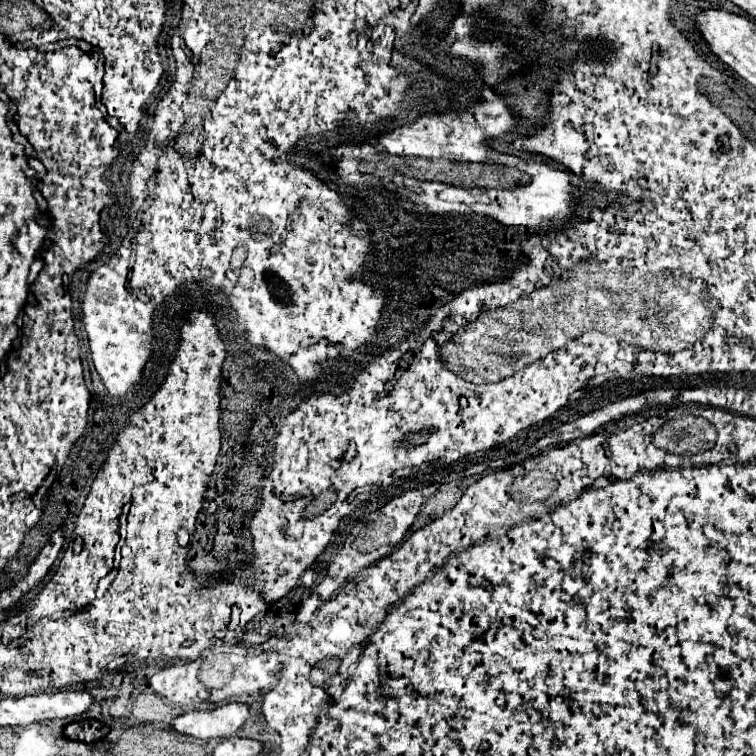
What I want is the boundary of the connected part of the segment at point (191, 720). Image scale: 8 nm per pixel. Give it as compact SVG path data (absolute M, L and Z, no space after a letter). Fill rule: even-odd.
M227 703L209 711L189 711L171 721L173 729L183 735L197 739L213 737L231 737L235 735L249 717L249 705L245 703Z

